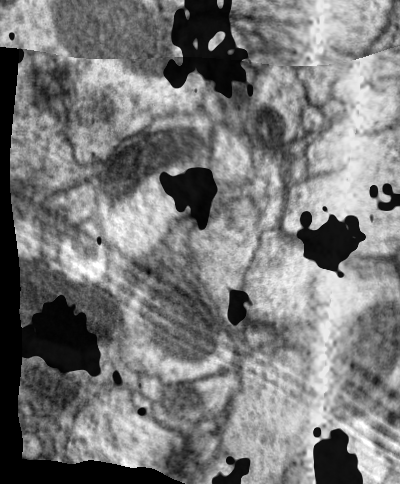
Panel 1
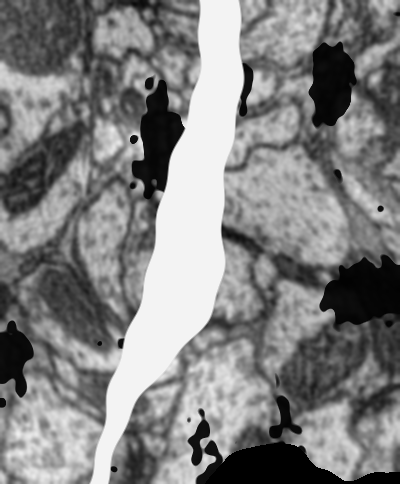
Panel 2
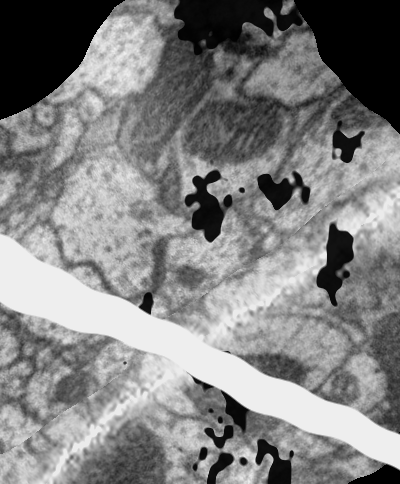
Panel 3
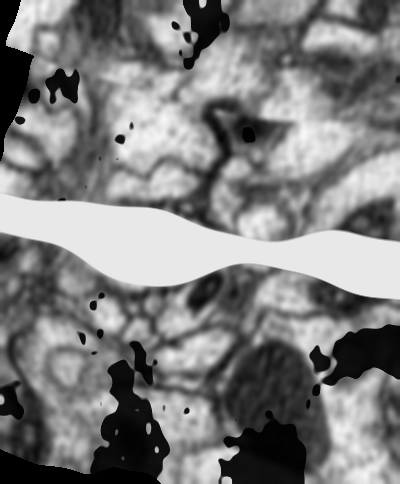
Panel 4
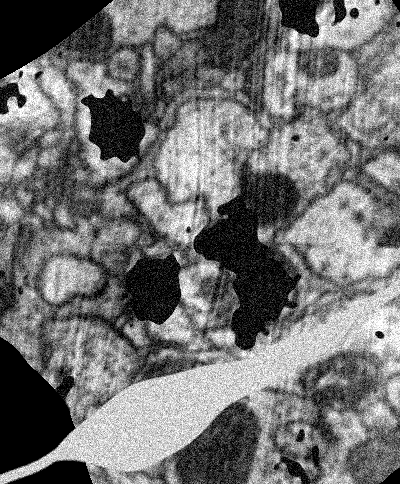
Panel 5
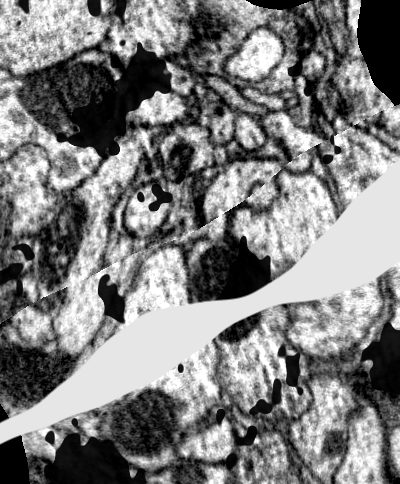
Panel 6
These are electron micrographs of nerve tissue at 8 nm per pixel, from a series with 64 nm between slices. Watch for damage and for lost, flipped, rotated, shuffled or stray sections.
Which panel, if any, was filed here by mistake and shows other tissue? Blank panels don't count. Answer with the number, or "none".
none

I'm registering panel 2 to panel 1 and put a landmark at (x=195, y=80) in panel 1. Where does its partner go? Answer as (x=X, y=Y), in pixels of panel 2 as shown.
(x=76, y=73)

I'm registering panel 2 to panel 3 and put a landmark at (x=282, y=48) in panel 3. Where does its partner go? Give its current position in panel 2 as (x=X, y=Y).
(x=351, y=437)

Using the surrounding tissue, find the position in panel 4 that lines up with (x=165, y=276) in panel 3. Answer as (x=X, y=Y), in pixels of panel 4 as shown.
(x=229, y=136)

